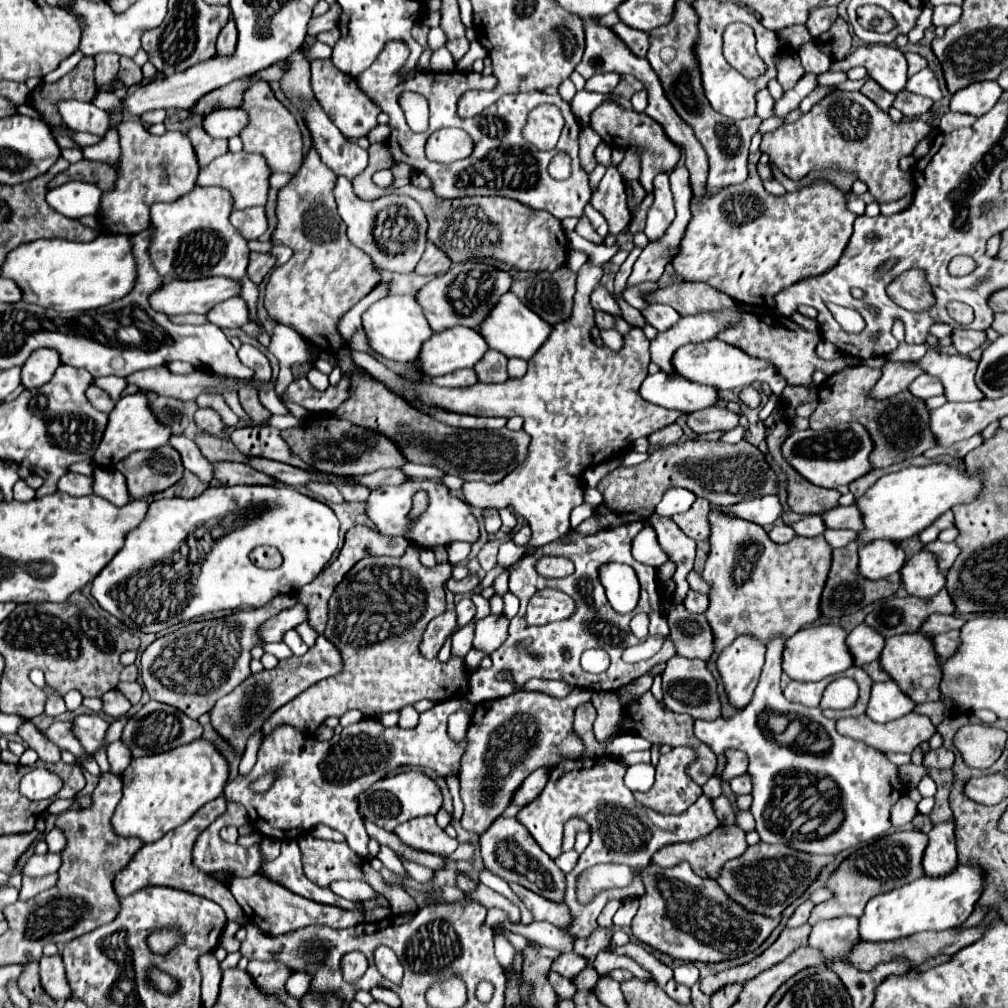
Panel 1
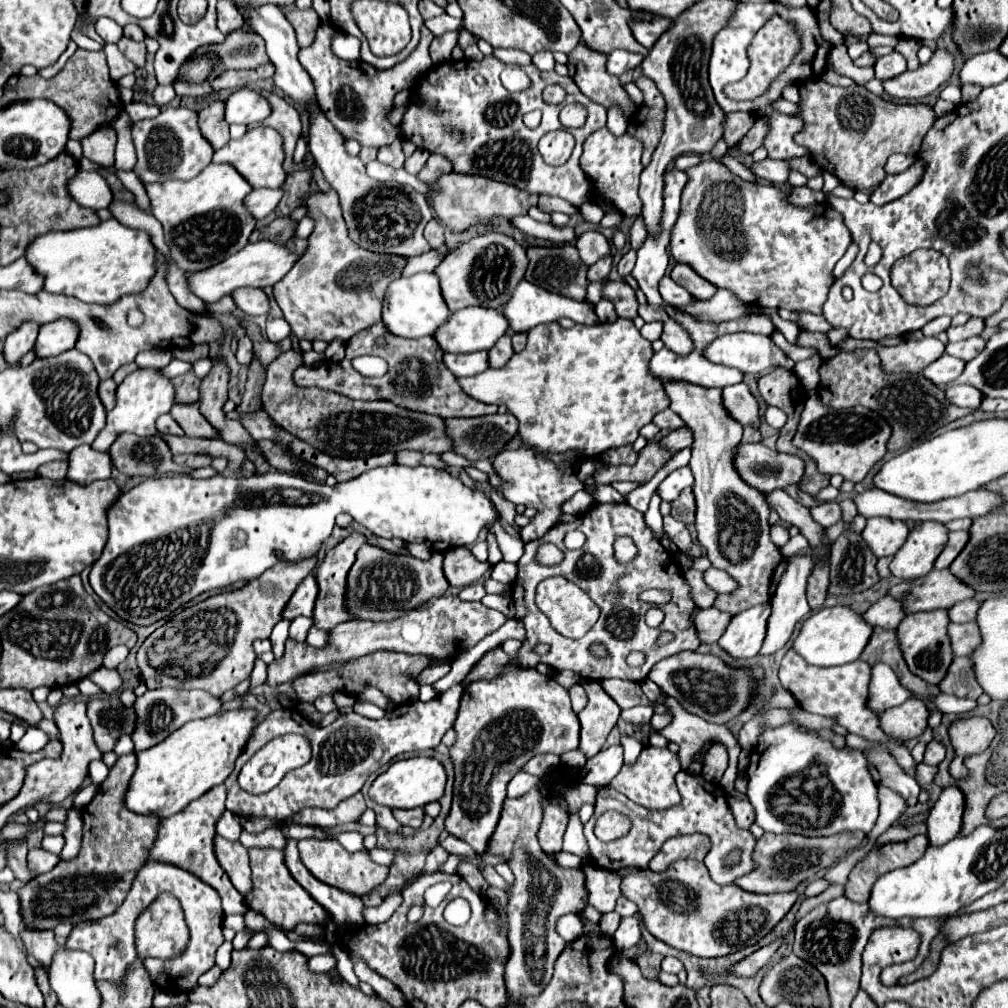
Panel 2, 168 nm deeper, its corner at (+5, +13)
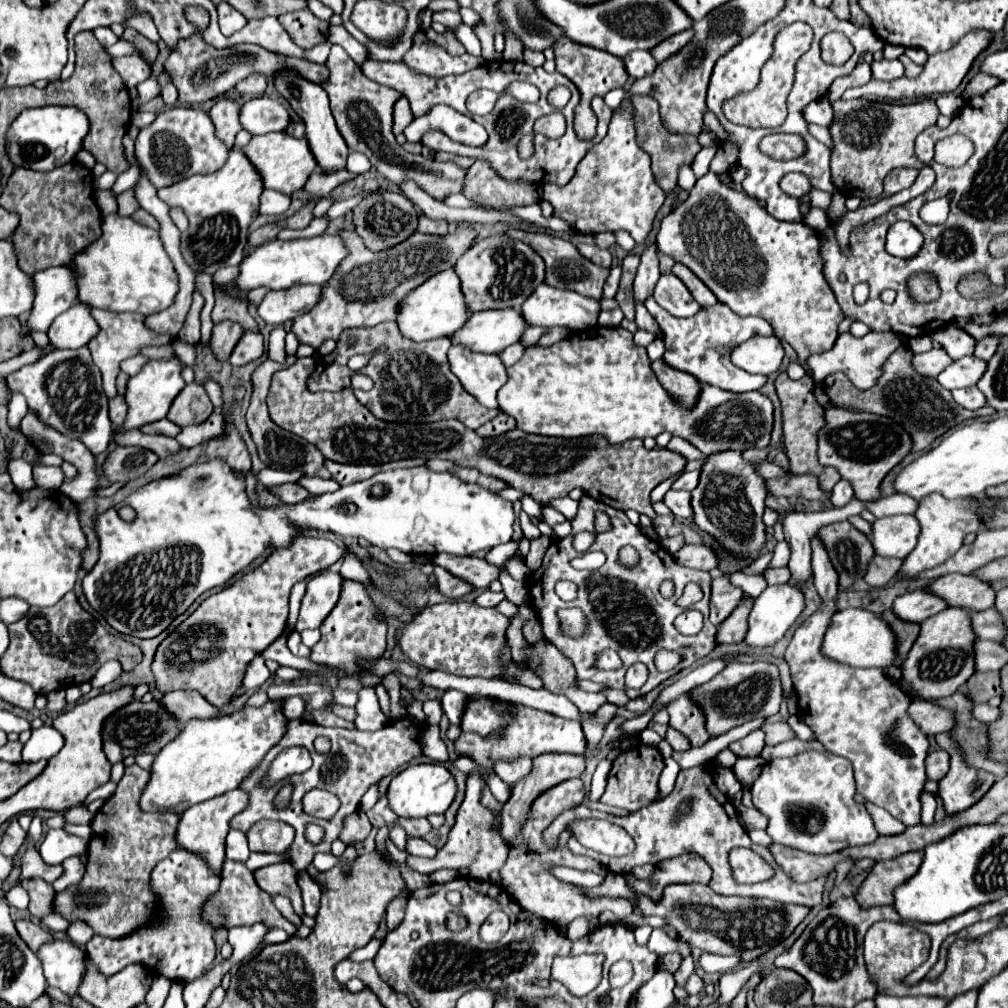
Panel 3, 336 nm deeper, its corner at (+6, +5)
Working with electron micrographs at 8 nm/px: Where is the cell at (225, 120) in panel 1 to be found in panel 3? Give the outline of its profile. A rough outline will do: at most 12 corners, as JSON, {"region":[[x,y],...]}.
{"region":[[262,96],[242,106],[240,122],[252,134],[286,130],[290,116]]}

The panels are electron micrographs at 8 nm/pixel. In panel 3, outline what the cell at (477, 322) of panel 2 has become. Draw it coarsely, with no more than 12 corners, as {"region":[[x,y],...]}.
{"region":[[516,308],[474,312],[452,336],[474,352],[502,352],[528,328]]}

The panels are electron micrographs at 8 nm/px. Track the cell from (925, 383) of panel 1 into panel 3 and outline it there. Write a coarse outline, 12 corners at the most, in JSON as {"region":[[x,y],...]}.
{"region":[[986,360],[952,362],[938,382],[948,390],[976,386]]}

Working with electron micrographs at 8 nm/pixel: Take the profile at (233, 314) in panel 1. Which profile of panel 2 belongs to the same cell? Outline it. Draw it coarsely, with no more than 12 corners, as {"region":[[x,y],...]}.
{"region":[[237,288],[231,298],[249,316],[267,314],[263,290]]}

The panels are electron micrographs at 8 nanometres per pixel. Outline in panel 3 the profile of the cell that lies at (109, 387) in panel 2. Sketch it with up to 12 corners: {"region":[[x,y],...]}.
{"region":[[122,396],[110,400],[110,420],[120,428],[128,406]]}

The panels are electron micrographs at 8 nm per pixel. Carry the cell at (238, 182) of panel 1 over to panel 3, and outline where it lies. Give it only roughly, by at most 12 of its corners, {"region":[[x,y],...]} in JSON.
{"region":[[254,136],[242,150],[264,186],[288,196],[318,162],[308,140]]}

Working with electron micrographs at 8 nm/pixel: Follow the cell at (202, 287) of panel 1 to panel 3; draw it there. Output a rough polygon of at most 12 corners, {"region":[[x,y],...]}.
{"region":[[340,234],[252,250],[240,290],[324,284],[348,256]]}

